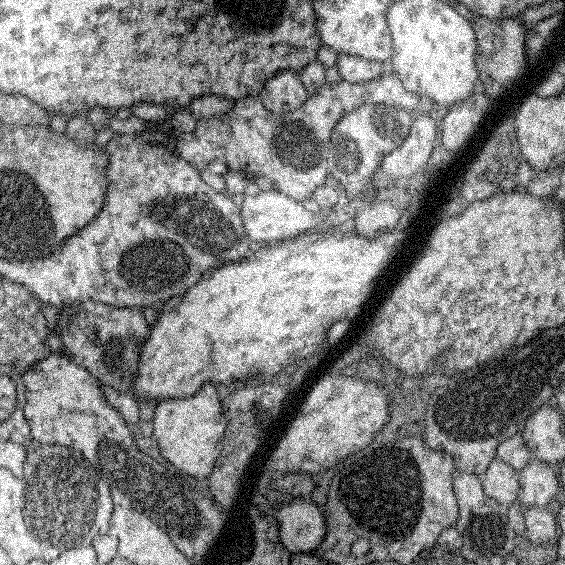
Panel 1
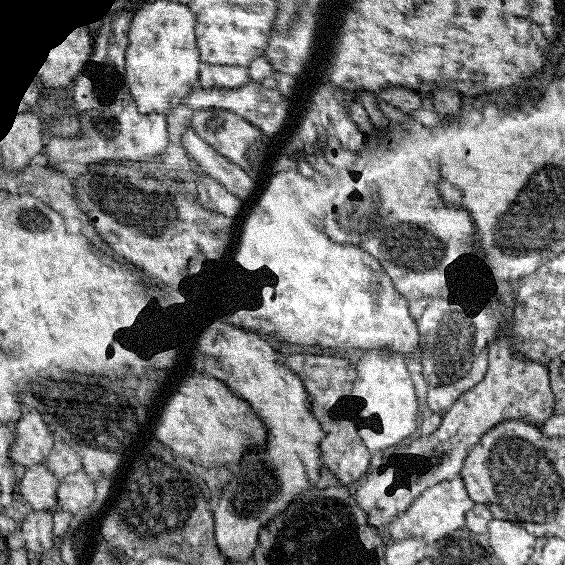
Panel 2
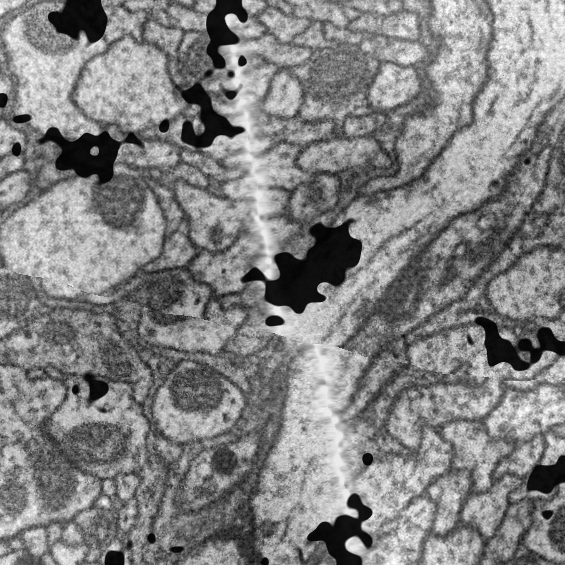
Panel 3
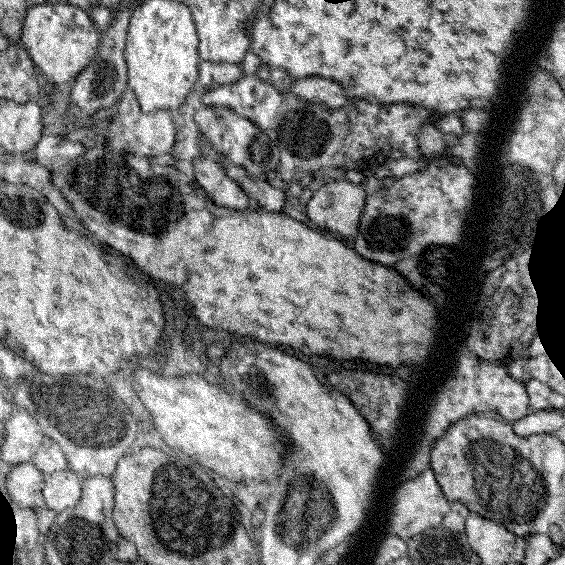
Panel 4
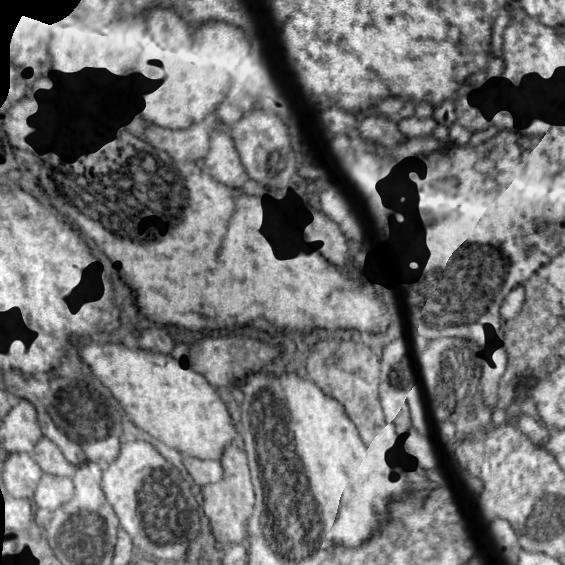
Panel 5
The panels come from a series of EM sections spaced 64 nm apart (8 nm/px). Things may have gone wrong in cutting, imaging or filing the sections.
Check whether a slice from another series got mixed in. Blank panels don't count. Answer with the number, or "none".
3

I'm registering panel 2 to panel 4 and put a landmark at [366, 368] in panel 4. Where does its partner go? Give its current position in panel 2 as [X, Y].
[322, 346]

